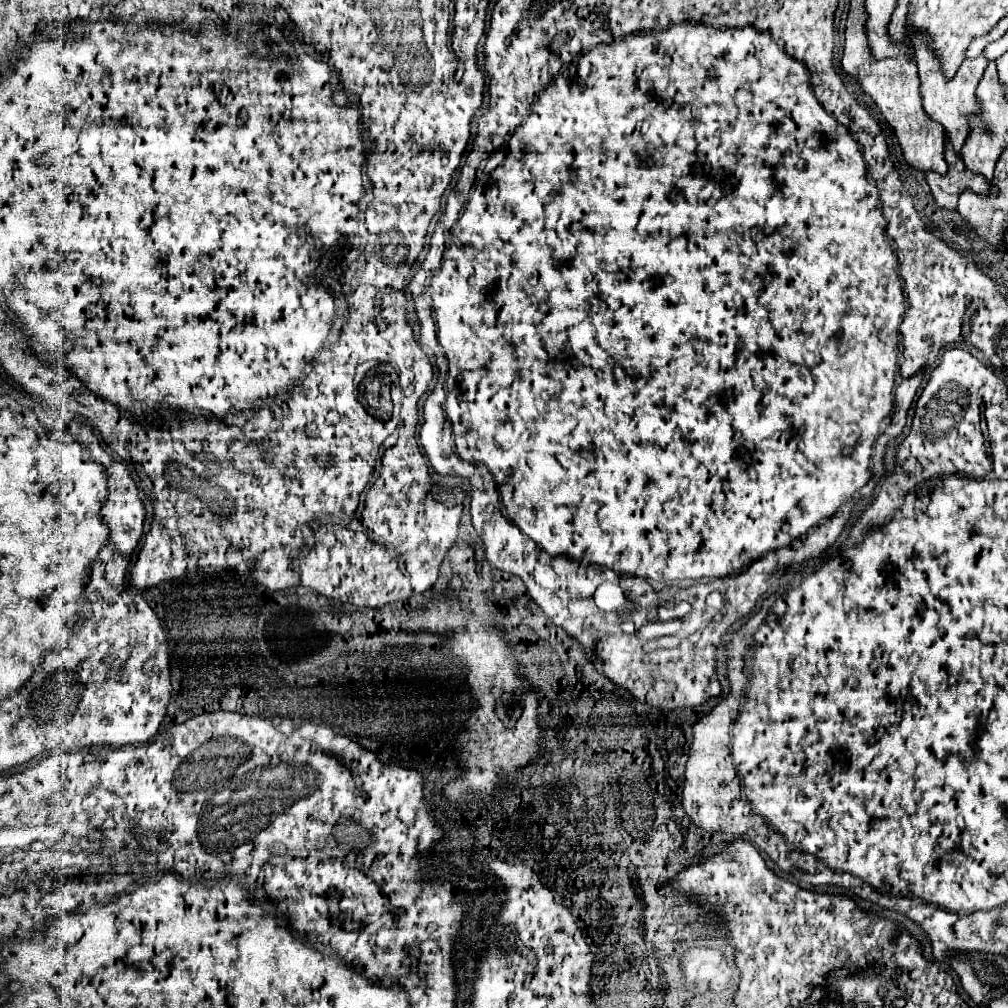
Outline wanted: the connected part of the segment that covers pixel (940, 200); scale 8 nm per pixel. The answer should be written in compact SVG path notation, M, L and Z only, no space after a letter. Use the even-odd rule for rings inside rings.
M949 142L945 144L945 160L949 164L949 172L945 176L939 176L935 172L927 174L927 184L931 188L935 204L939 208L955 210L959 196L965 190L973 190L979 196L987 196L987 192L989 192L987 180L983 180L983 176L979 176L979 174L971 174L965 168L961 156L955 154L955 150Z

